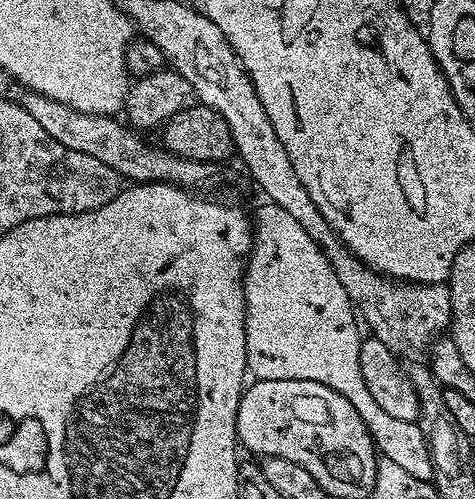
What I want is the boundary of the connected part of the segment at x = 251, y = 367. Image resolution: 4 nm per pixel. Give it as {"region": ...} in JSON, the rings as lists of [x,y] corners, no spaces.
{"region":[[[262,202],[253,223],[253,246],[248,248],[245,265],[245,357],[248,372],[261,380],[309,380],[319,381],[354,405],[359,417],[367,425],[376,450],[402,467],[417,479],[431,481],[433,466],[426,438],[417,423],[390,417],[368,392],[359,370],[359,349],[362,332],[357,332],[359,319],[353,303],[347,297],[347,289],[339,281],[329,258],[321,246],[307,234],[307,229],[279,205]]]}

